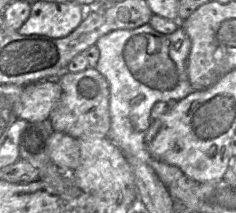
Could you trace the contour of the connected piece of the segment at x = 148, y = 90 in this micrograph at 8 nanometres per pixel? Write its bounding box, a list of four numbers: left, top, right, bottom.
[95,23,193,186]

